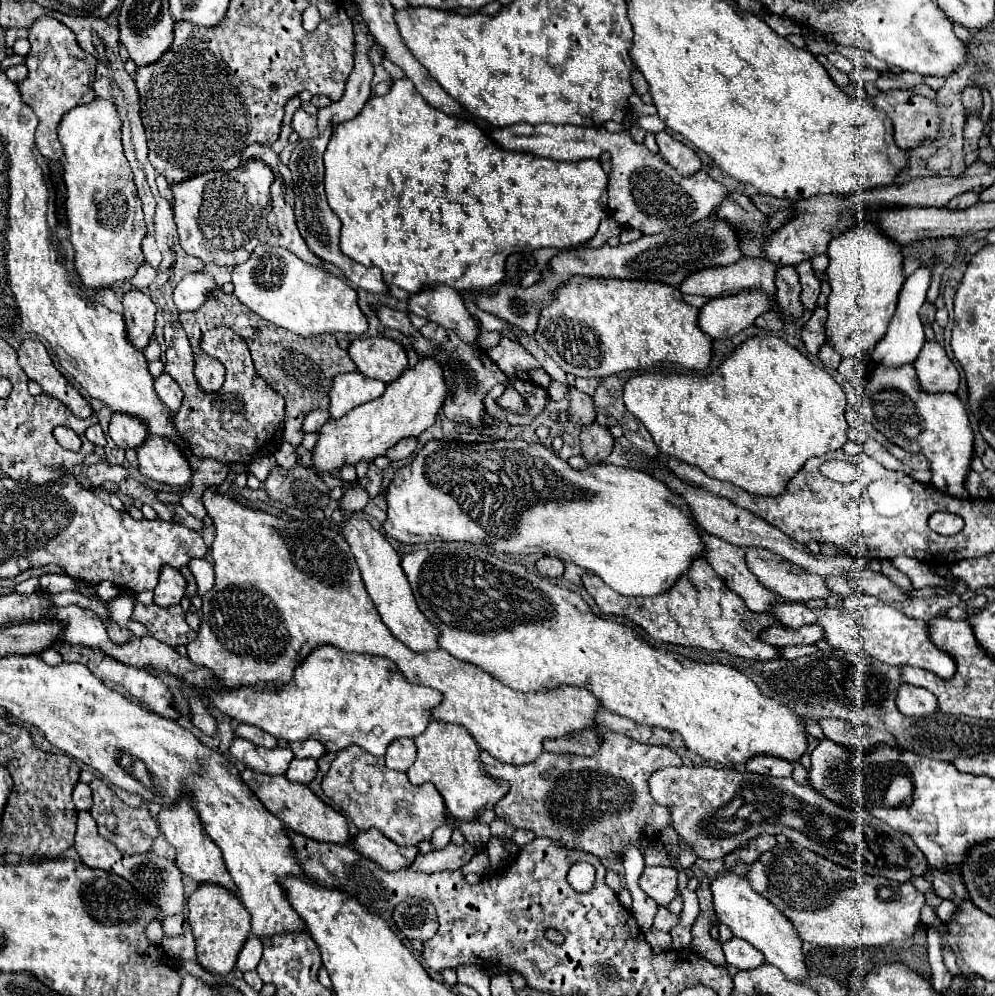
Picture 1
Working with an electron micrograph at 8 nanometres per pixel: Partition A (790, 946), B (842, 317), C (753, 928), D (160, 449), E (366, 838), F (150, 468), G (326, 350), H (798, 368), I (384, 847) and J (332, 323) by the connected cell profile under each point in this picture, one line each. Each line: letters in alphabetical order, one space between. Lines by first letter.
A C
B
D F
E I
G
H
J

